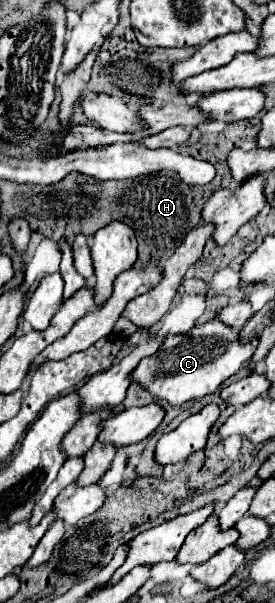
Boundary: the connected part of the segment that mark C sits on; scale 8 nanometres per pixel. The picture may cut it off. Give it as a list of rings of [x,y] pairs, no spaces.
[[[209,320],[185,334],[169,334],[163,340],[163,346],[155,354],[143,358],[129,376],[131,382],[147,388],[153,398],[167,400],[171,406],[183,406],[191,400],[213,394],[223,384],[223,380],[241,370],[253,352],[255,340],[241,344],[237,330],[225,326],[219,320]]]

